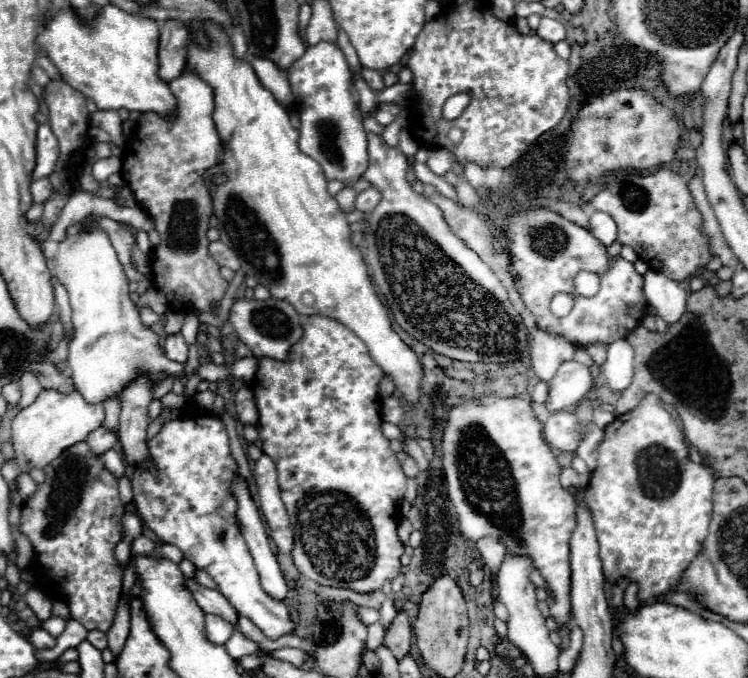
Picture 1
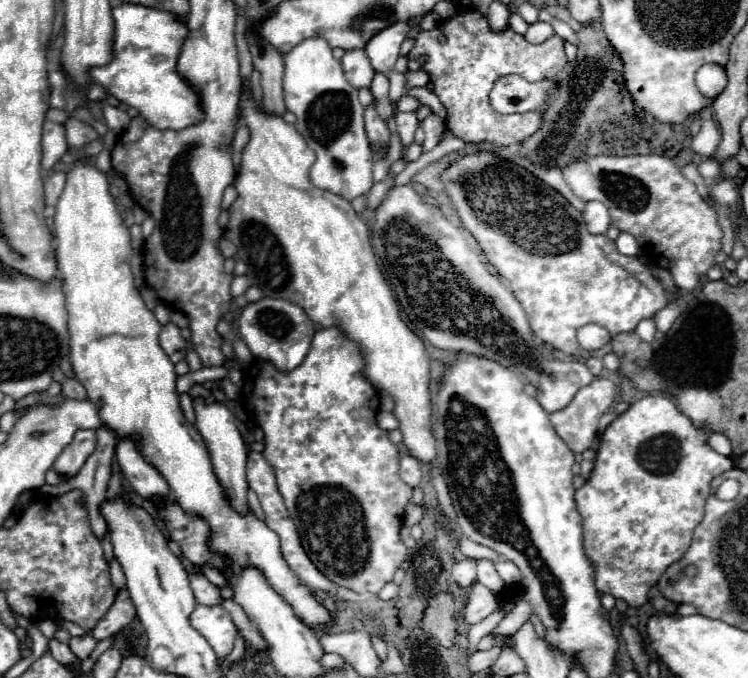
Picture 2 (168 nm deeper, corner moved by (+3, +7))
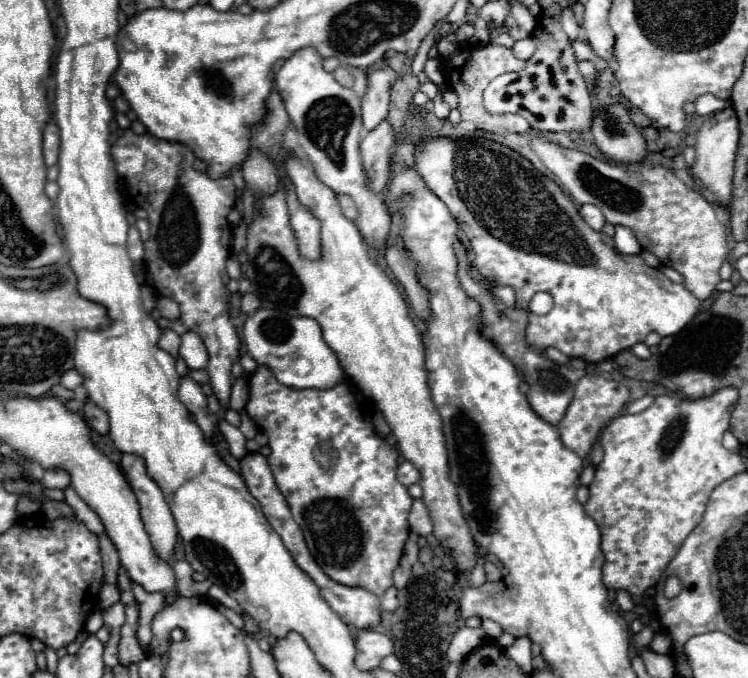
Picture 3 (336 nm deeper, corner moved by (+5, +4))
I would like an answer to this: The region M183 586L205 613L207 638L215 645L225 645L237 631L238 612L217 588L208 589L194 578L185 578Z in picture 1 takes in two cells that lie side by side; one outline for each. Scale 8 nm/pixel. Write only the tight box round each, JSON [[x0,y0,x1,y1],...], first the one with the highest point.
[[183,578,238,624],[205,614,237,645]]

